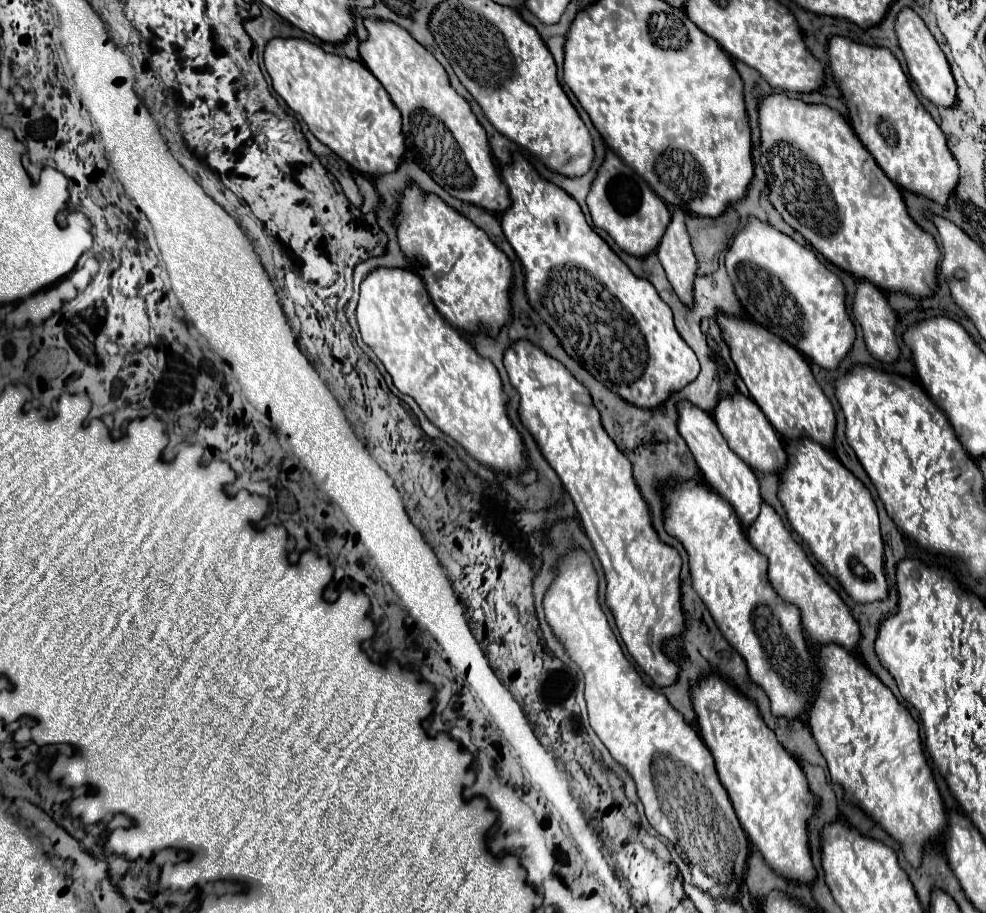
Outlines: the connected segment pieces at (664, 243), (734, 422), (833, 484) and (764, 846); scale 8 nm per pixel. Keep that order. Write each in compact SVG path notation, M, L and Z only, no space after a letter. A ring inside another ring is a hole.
M674 211L672 221L660 241L658 259L666 271L668 281L672 283L676 295L686 307L694 303L694 277L698 261L690 247L690 237L684 225L684 211Z
M736 393L732 397L722 397L714 409L714 419L718 423L720 433L728 441L730 449L740 459L744 459L754 471L780 473L780 467L784 467L784 459L788 459L784 455L782 441L780 441L778 433L774 431L774 427L770 425L770 421L764 417L762 409L752 399L744 397L742 393Z
M808 441L796 447L796 453L792 455L792 459L794 461L788 461L788 467L780 475L782 483L778 493L792 529L808 545L816 561L842 583L842 587L848 591L848 595L854 601L870 603L870 601L886 599L888 583L884 575L884 543L880 537L878 511L870 491L830 451L826 451L816 441L812 443Z
M710 675L700 681L700 685L692 693L692 703L698 719L700 737L710 747L710 753L714 755L716 769L720 775L722 785L726 787L734 811L754 847L760 849L766 863L774 869L774 873L792 881L812 883L816 879L816 869L810 859L810 845L808 845L808 819L812 817L818 797L810 791L806 775L800 767L800 763L778 743L774 731L764 723L762 715L758 713L756 703L746 699L742 693L734 691L730 683L726 683L722 677Z

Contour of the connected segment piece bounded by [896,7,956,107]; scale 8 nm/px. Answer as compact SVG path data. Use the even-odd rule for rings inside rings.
M902 9L896 17L896 37L900 43L900 49L906 57L906 65L908 65L908 73L914 79L914 83L918 85L920 93L932 101L934 105L942 105L942 107L952 107L952 103L956 103L956 83L950 71L950 65L940 49L940 45L936 43L936 39L932 37L932 33L928 31L928 27L924 25L924 21L910 9Z

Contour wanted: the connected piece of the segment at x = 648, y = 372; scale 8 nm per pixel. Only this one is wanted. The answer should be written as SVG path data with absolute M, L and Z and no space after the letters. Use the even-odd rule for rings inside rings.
M522 155L500 169L508 185L512 205L502 213L500 223L508 243L518 253L526 271L526 295L530 305L556 333L564 351L576 359L602 385L616 391L636 407L658 409L672 391L684 389L700 371L694 351L678 335L670 307L654 291L652 283L636 277L608 243L586 223L580 205L564 189L540 177Z

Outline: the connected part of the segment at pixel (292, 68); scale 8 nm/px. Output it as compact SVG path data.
M272 39L264 51L264 65L272 77L274 91L296 111L308 125L310 133L324 145L328 145L340 159L362 175L384 175L396 169L406 151L402 119L396 105L390 101L382 83L366 69L364 63L352 61L340 55L324 53L316 43L306 39Z

